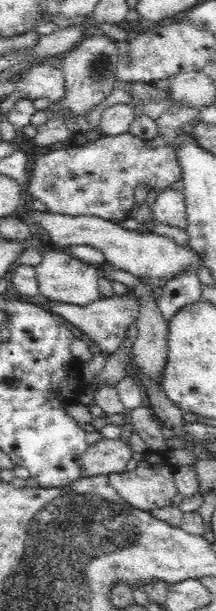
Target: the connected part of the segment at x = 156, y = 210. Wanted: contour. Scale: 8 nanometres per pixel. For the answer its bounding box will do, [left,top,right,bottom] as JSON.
[151,189,187,230]

